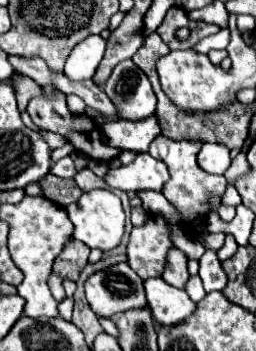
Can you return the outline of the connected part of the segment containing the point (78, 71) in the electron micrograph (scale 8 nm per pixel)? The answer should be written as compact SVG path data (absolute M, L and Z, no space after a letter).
M90 35L80 45L76 45L68 57L68 65L64 67L64 73L72 81L86 81L90 79L106 51L106 39L100 35Z

